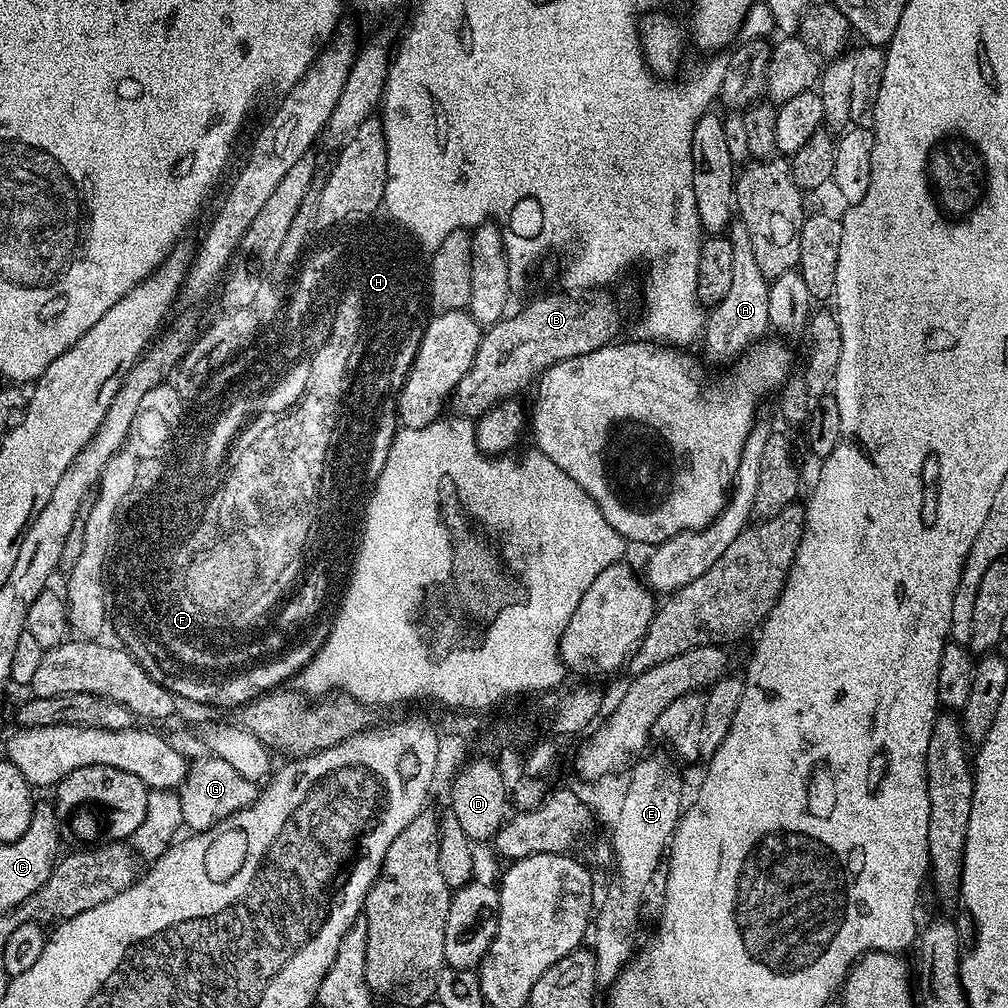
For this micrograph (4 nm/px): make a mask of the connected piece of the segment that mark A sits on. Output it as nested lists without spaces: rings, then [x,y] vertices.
[[[735,219],[729,225],[728,237],[733,251],[732,280],[726,290],[726,297],[707,315],[702,340],[705,340],[709,352],[714,357],[732,360],[757,343],[767,333],[765,330],[769,329],[770,282],[754,259],[750,234],[740,219]]]

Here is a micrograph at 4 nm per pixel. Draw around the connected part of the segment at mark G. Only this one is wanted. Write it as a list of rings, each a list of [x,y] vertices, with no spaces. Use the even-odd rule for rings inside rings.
[[[219,758],[211,759],[200,760],[197,764],[193,763],[188,769],[183,784],[178,789],[182,802],[184,828],[193,833],[208,832],[215,828],[228,816],[241,812],[243,808],[249,808],[258,795],[257,785],[242,778],[238,774],[238,770],[234,770],[234,766],[230,766],[230,762]]]

